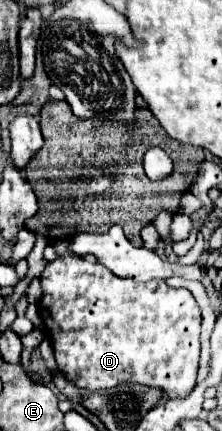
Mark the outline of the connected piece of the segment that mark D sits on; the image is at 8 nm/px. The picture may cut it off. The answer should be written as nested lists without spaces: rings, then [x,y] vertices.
[[[67,240],[55,242],[55,250],[61,256],[49,262],[41,276],[45,296],[37,306],[61,374],[77,384],[77,388],[89,392],[113,388],[121,382],[135,382],[147,388],[165,390],[165,396],[171,400],[189,396],[195,388],[201,350],[202,316],[193,294],[187,288],[171,288],[165,280],[135,282],[131,278],[119,278],[107,268],[87,264],[87,260],[75,256]]]

